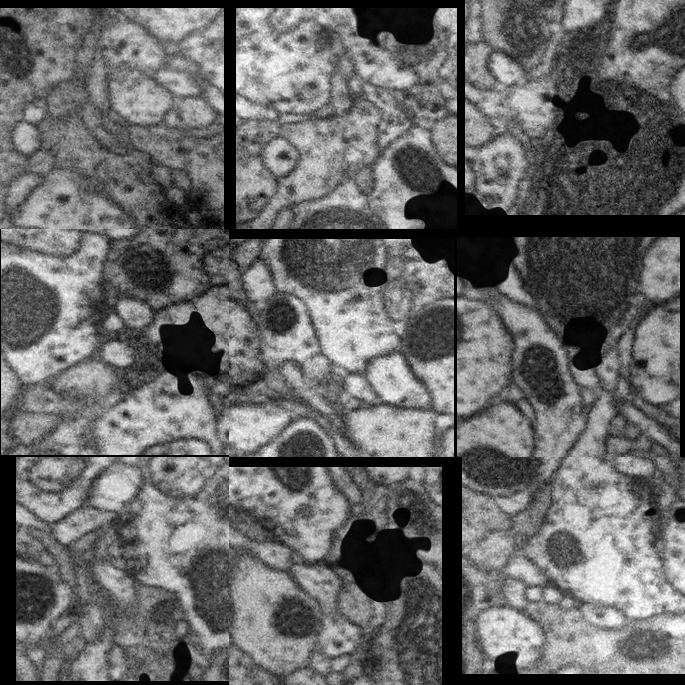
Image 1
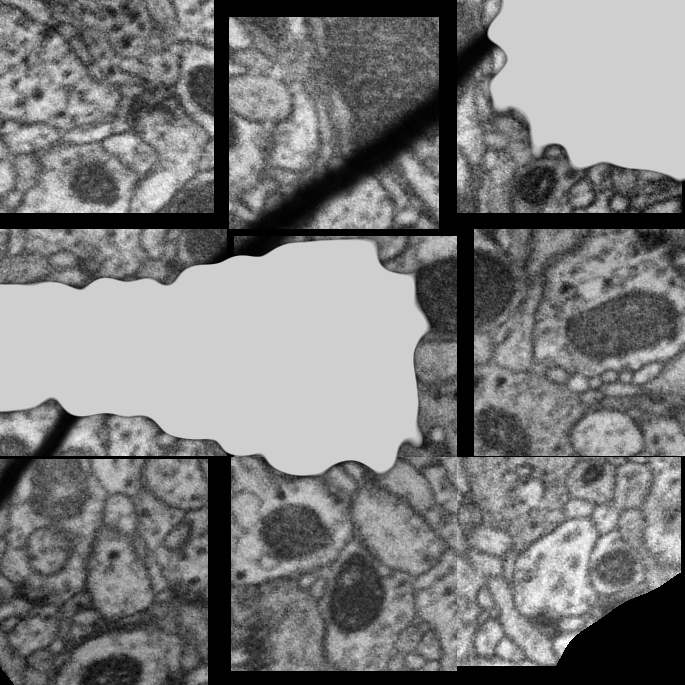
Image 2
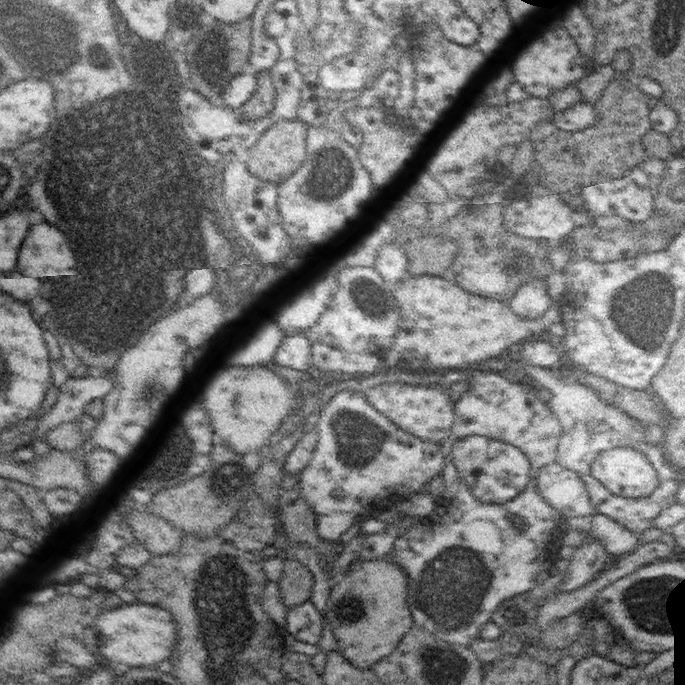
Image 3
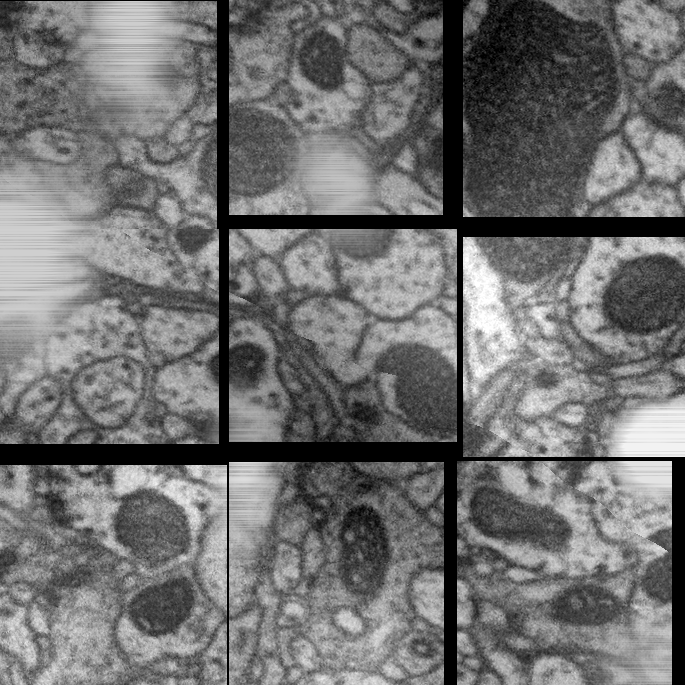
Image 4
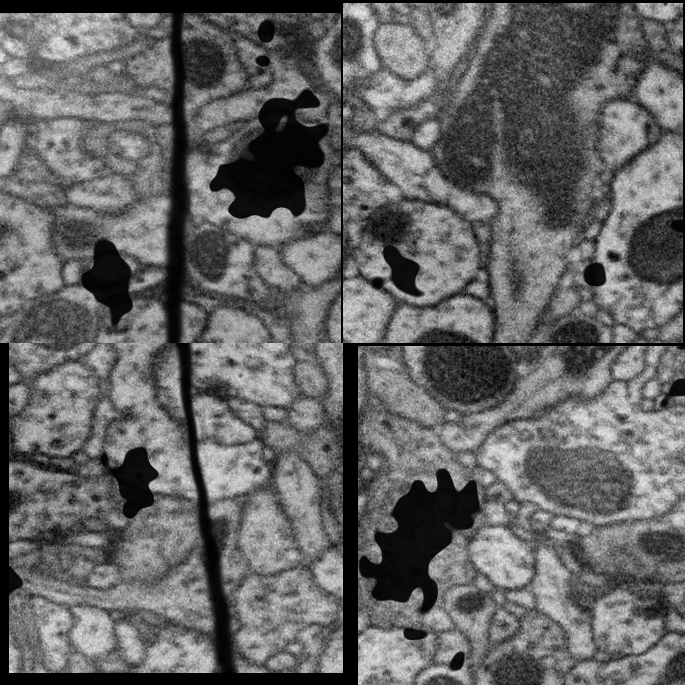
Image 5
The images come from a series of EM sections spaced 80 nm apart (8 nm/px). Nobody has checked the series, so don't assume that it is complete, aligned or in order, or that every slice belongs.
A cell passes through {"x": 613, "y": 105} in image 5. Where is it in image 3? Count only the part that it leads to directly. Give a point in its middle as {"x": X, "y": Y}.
{"x": 44, "y": 258}

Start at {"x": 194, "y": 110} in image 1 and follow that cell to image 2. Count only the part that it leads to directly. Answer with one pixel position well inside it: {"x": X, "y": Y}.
{"x": 0, "y": 177}

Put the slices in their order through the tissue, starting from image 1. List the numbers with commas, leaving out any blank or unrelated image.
1, 3, 4, 2, 5

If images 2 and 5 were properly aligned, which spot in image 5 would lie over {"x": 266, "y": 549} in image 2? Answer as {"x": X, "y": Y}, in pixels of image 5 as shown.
{"x": 176, "y": 473}

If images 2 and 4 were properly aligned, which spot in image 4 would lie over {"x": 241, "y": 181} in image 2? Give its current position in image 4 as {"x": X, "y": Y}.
{"x": 310, "y": 109}

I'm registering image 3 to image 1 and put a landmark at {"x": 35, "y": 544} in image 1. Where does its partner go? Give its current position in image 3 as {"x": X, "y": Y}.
{"x": 643, "y": 551}

